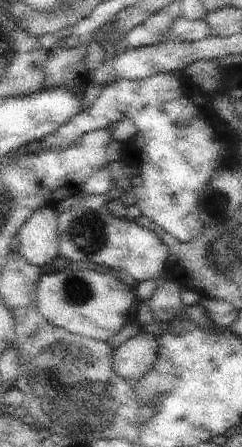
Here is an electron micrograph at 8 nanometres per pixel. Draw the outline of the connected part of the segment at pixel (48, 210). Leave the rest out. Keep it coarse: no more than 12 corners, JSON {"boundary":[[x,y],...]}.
{"boundary":[[43,206],[18,231],[19,251],[41,267],[60,255],[58,215]]}

